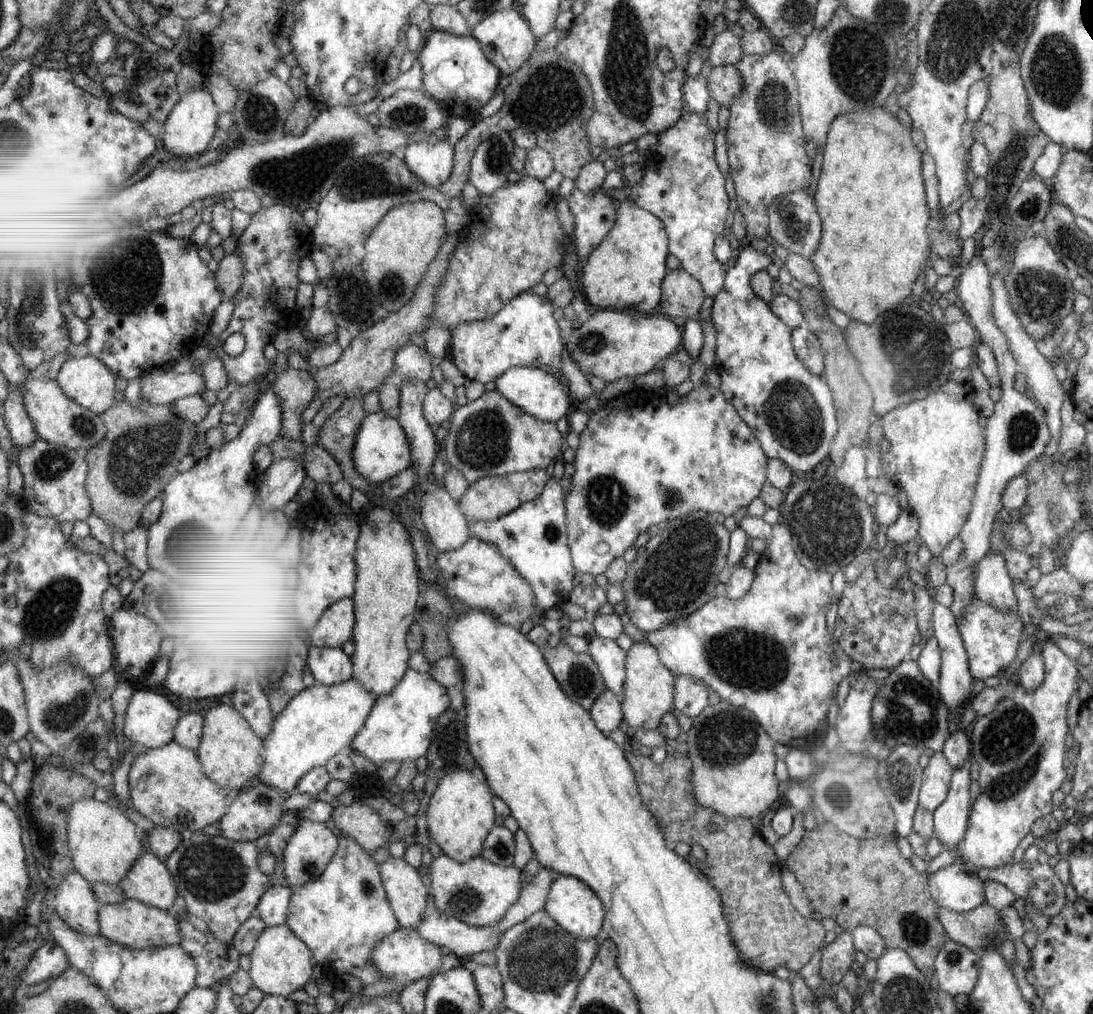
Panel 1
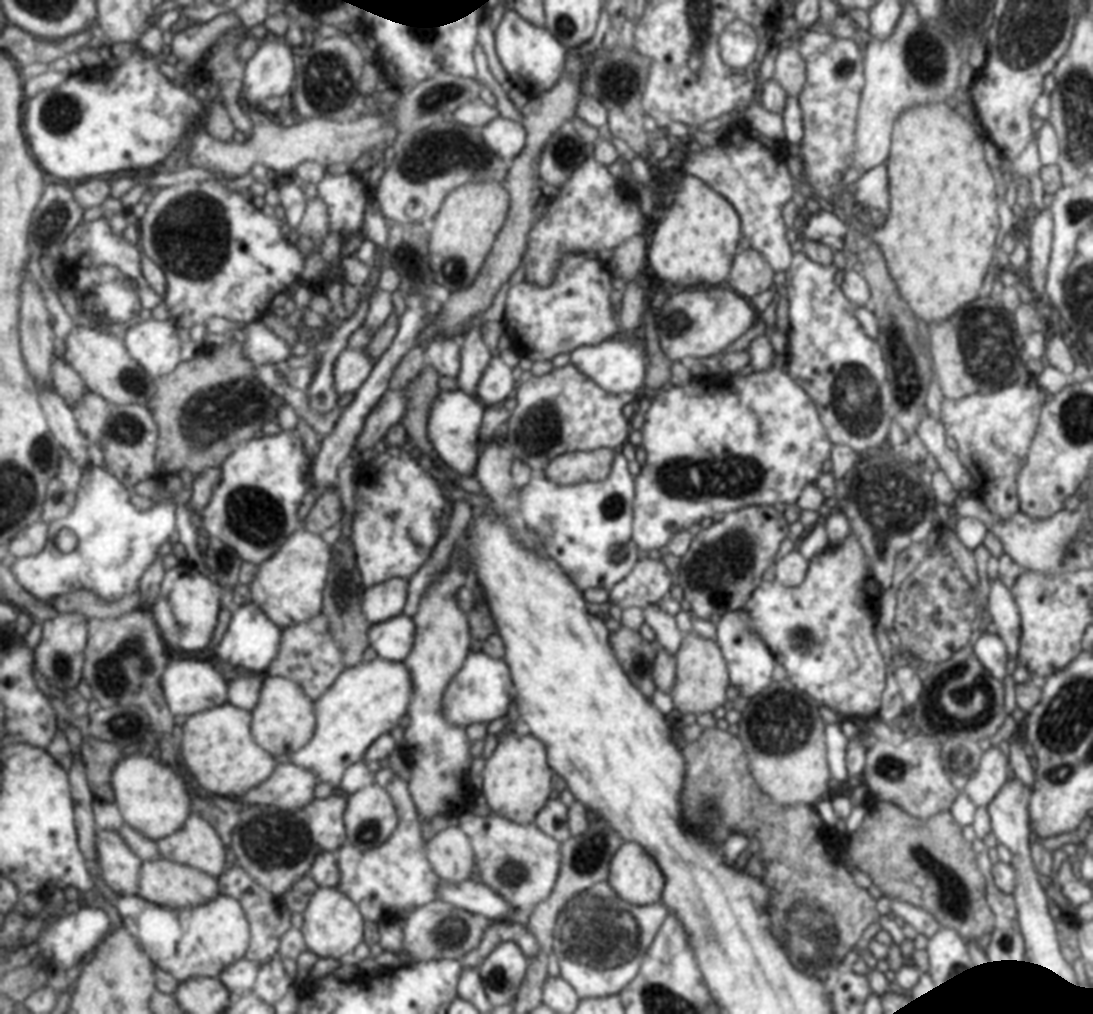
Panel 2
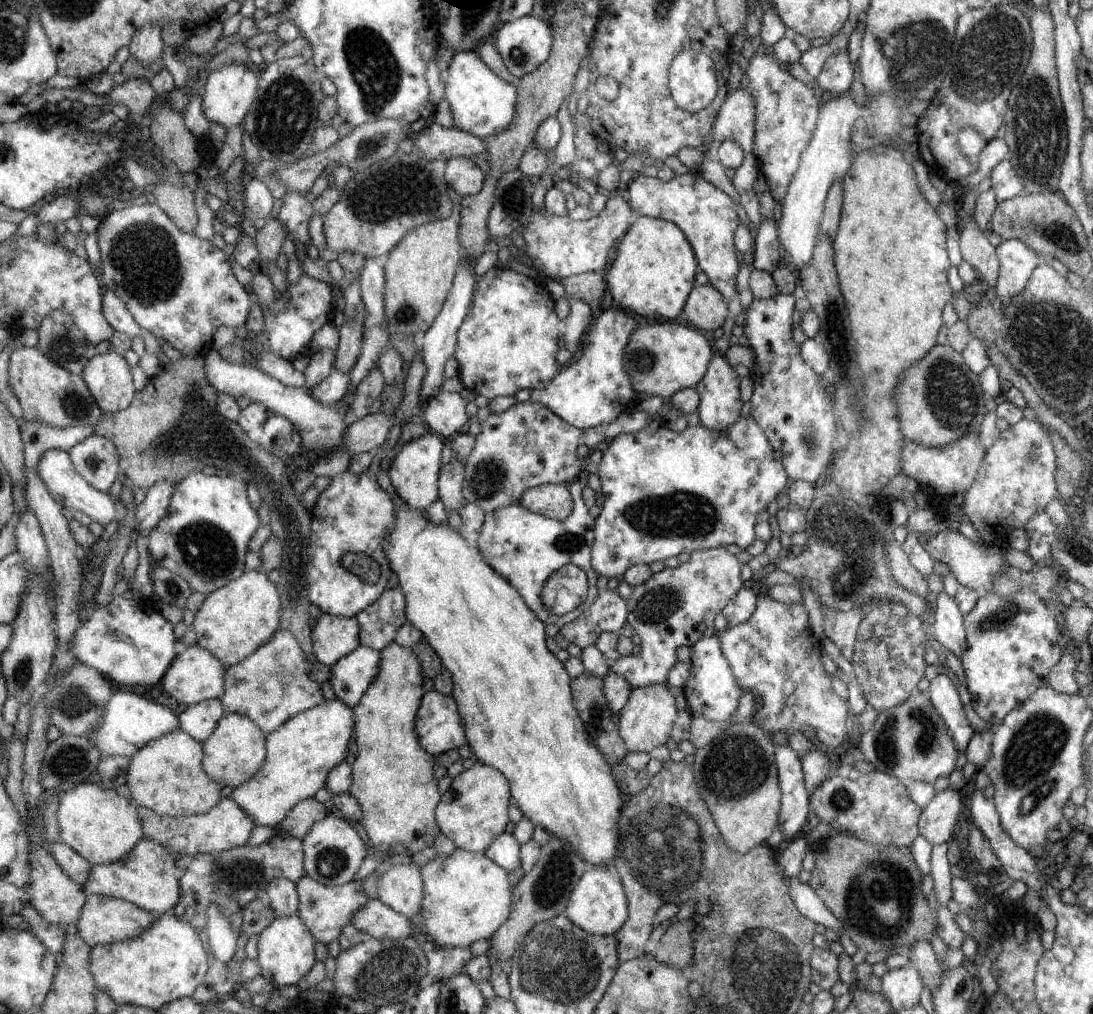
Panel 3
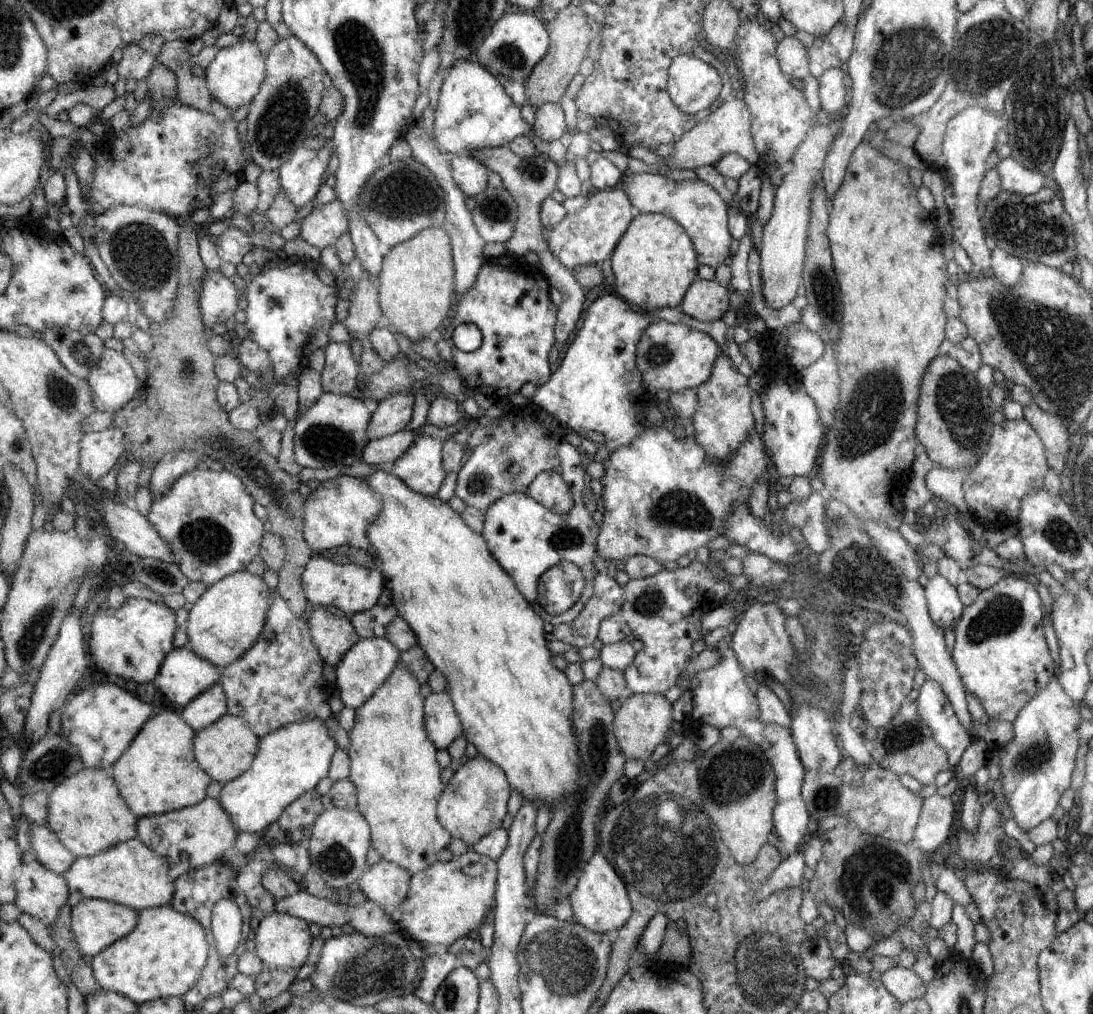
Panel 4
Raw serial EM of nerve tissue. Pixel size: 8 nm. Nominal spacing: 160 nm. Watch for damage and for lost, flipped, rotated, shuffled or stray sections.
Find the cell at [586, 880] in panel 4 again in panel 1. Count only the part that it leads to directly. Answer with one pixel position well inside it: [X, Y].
[574, 904]

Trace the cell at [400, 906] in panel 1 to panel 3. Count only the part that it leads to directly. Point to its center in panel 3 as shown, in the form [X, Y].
[402, 887]

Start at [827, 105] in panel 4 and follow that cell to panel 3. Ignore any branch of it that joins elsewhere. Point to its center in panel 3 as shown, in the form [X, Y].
[837, 76]

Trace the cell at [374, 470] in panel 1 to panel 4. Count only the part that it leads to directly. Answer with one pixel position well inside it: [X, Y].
[421, 467]

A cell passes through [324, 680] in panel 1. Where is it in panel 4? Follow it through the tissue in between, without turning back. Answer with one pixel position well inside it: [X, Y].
[366, 668]

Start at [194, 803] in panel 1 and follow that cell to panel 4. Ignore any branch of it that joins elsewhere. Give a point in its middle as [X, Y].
[160, 773]

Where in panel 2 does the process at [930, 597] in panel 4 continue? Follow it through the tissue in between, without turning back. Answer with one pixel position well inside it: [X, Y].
[1003, 613]

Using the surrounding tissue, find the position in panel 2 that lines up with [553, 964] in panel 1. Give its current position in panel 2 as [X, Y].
[606, 943]

